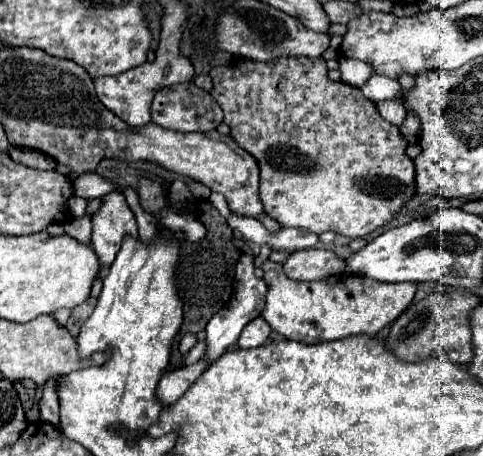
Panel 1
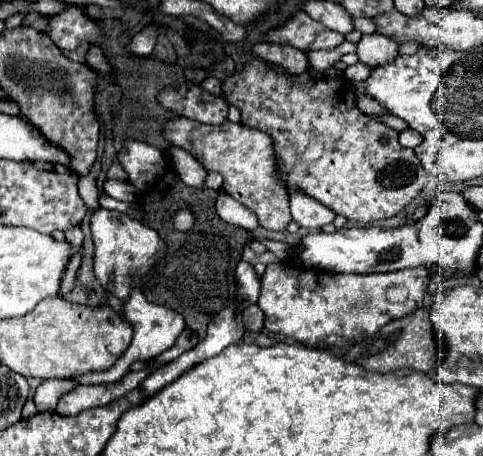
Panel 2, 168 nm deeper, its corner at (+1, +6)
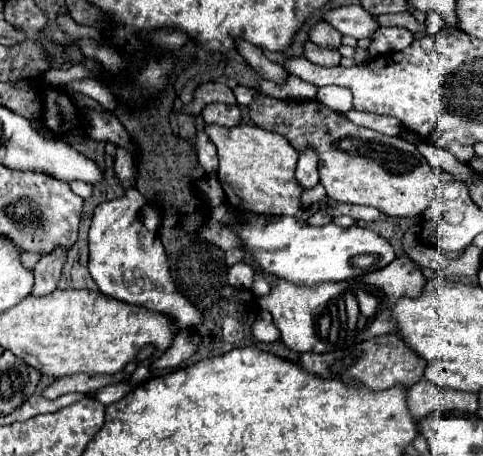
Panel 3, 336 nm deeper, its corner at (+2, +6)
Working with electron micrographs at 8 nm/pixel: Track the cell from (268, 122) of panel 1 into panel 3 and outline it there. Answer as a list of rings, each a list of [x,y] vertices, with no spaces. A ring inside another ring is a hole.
[[[259,93],[249,105],[249,117],[257,127],[283,135],[295,151],[313,149],[319,159],[321,185],[331,199],[369,205],[385,215],[423,215],[429,207],[429,187],[437,181],[433,167],[415,145],[401,137],[387,137],[373,129],[357,127],[341,113],[311,99],[283,101]]]

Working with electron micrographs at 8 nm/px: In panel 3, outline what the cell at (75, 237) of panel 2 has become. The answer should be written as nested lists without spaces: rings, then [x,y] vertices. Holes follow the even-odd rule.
[[[55,247],[49,255],[43,255],[35,265],[35,289],[33,295],[49,295],[57,289],[57,281],[61,277],[63,265],[67,261],[67,249]]]

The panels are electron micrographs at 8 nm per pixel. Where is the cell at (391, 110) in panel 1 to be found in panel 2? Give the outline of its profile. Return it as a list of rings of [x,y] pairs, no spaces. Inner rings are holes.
[[[358,97],[358,99],[356,99],[356,105],[358,105],[358,109],[360,109],[362,113],[366,113],[366,115],[384,115],[384,113],[386,113],[386,111],[382,109],[382,105],[378,105],[376,99],[370,99],[370,97]]]

